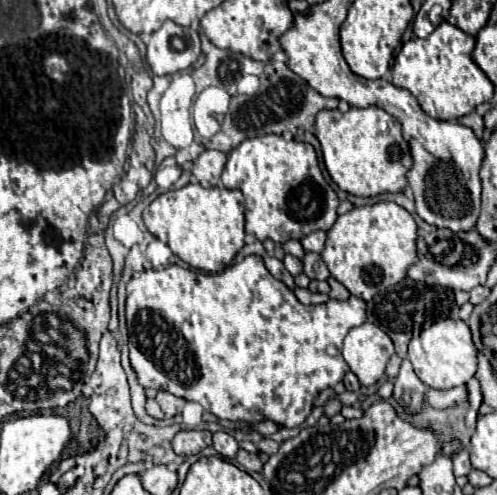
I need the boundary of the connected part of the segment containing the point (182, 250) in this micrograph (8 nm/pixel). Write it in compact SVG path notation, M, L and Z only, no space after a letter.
M187 184L179 190L169 190L157 196L157 200L161 206L161 216L167 222L167 244L173 254L177 254L189 266L211 274L221 272L245 246L245 200L239 190Z

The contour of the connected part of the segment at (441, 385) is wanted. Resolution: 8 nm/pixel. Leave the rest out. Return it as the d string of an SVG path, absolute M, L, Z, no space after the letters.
M445 318L441 322L435 322L431 328L421 332L421 344L423 344L423 358L415 364L415 374L421 376L421 382L437 388L437 390L449 390L455 386L463 386L469 382L477 370L477 348L471 340L471 330L463 320Z

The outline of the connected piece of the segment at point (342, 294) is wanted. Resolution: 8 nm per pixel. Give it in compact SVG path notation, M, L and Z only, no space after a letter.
M329 278L327 280L329 282L329 286L331 286L331 292L329 292L329 298L337 298L337 300L345 300L345 298L349 298L351 294L349 294L349 290L343 286L343 284L339 284L335 278Z

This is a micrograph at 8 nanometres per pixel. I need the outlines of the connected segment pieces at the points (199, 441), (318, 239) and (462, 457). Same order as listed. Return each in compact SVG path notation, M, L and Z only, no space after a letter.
M181 430L173 438L173 450L175 450L175 454L181 454L181 456L199 454L207 446L211 446L209 430Z
M315 230L311 234L307 234L305 238L301 238L301 246L305 250L313 250L313 252L321 252L325 244L325 232L323 230Z
M457 454L453 458L453 472L455 472L455 476L461 476L461 474L467 476L471 470L473 470L473 466L469 462L469 454Z

